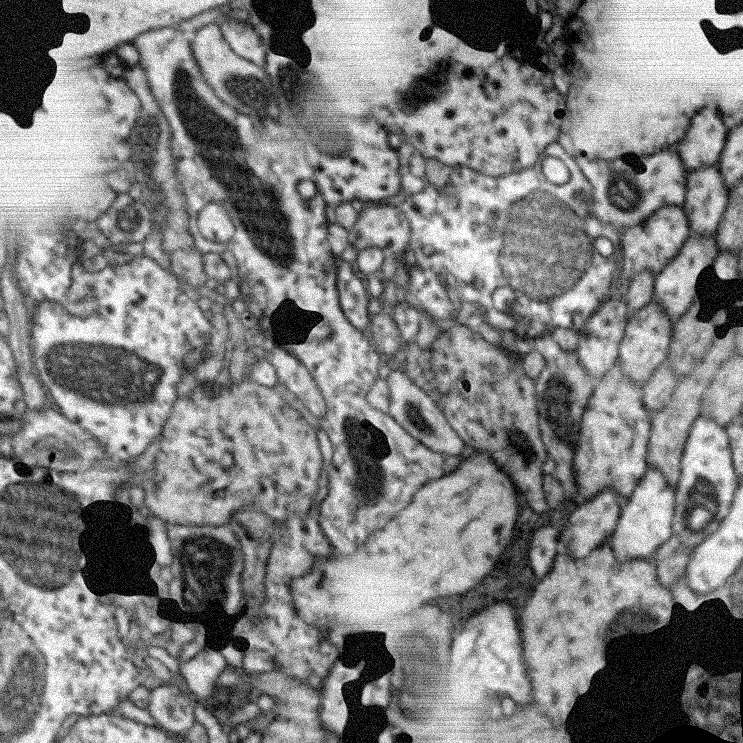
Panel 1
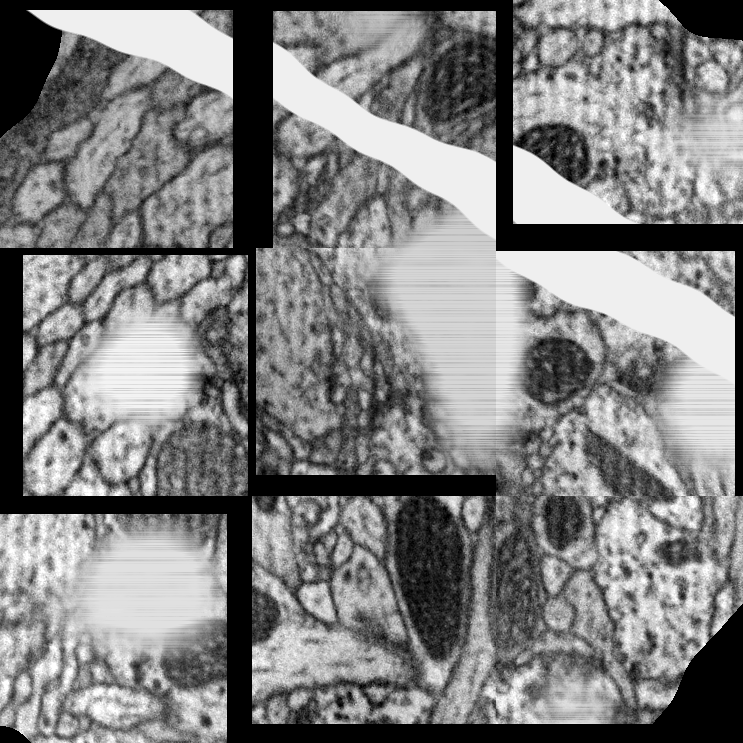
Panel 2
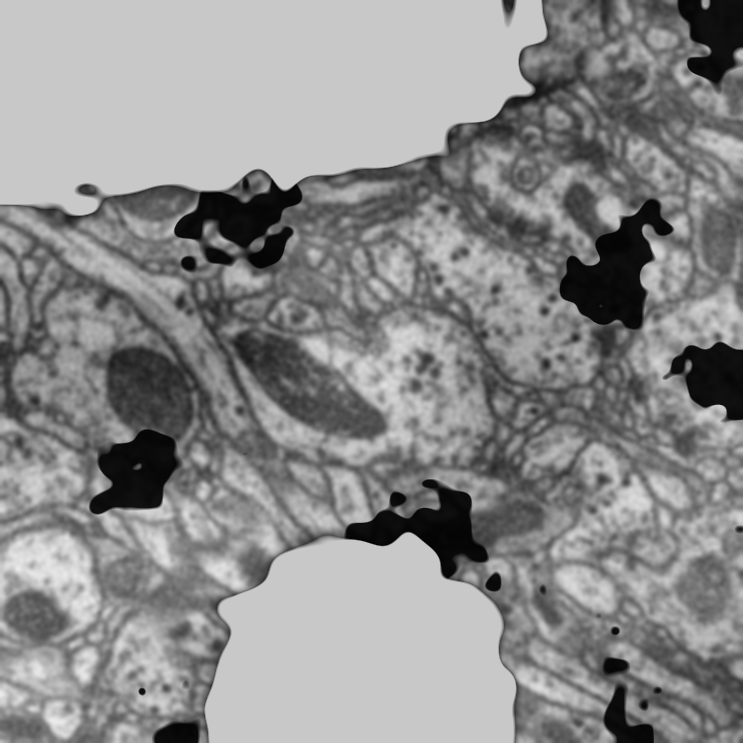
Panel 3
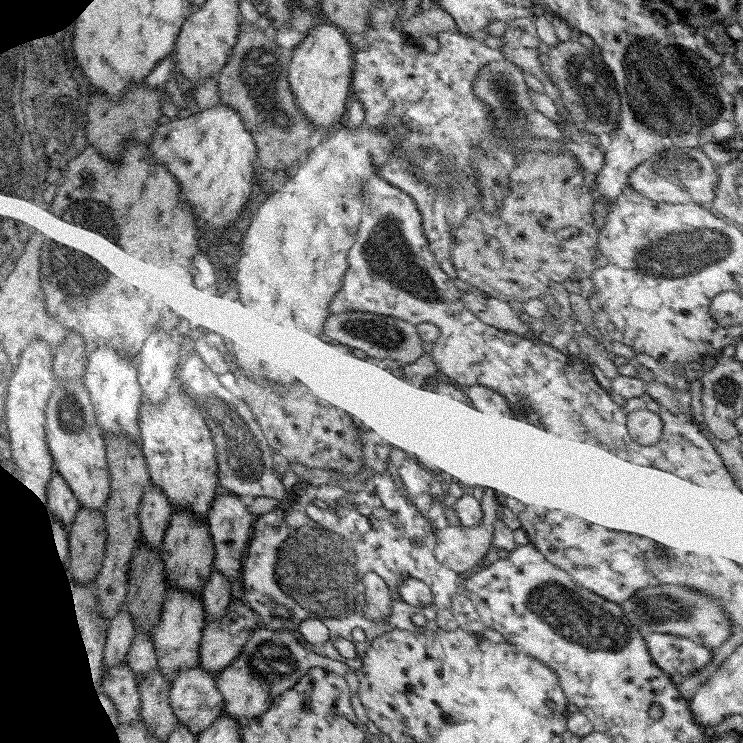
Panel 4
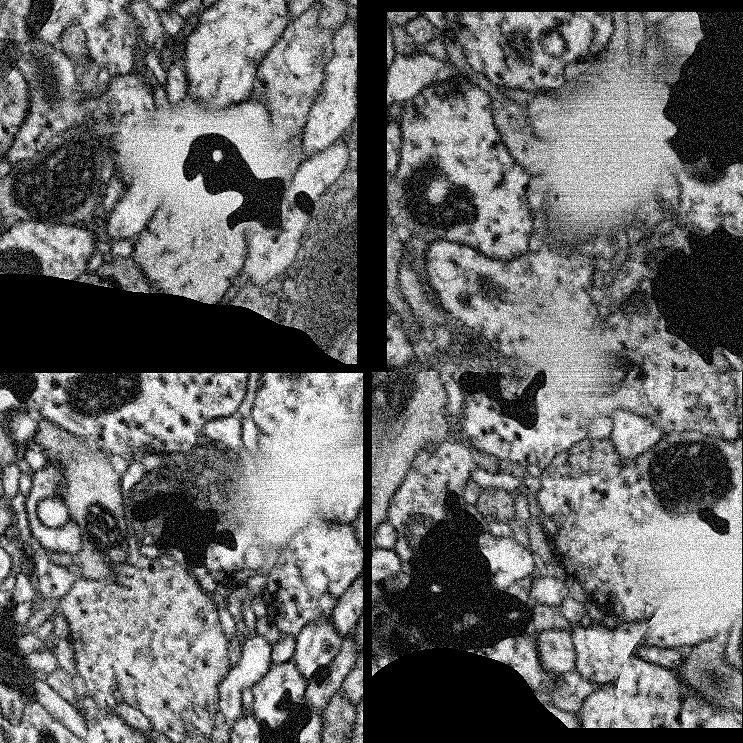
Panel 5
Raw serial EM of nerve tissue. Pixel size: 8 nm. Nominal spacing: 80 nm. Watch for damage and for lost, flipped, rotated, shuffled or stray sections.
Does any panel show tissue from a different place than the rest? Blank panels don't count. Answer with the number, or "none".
3

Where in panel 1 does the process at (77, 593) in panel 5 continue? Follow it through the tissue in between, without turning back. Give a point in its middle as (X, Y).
(491, 404)

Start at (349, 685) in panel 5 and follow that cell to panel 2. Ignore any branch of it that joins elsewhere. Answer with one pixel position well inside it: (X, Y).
(82, 286)

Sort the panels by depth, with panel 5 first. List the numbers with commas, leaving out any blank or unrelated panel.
5, 2, 1, 4

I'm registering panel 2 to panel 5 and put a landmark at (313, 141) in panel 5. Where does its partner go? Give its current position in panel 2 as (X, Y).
(154, 86)

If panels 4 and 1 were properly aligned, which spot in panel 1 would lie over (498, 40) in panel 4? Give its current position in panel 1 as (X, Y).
(185, 636)

